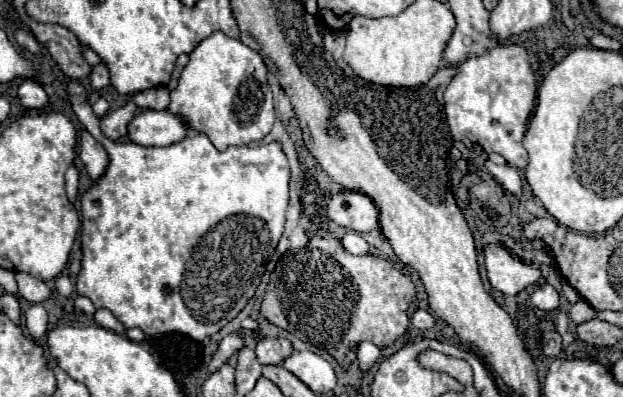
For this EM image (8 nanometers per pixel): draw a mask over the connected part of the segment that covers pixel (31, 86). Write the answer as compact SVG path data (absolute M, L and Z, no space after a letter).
M27 78L21 86L19 86L19 100L23 106L27 108L43 108L47 106L49 98L43 90L43 86L31 78Z

